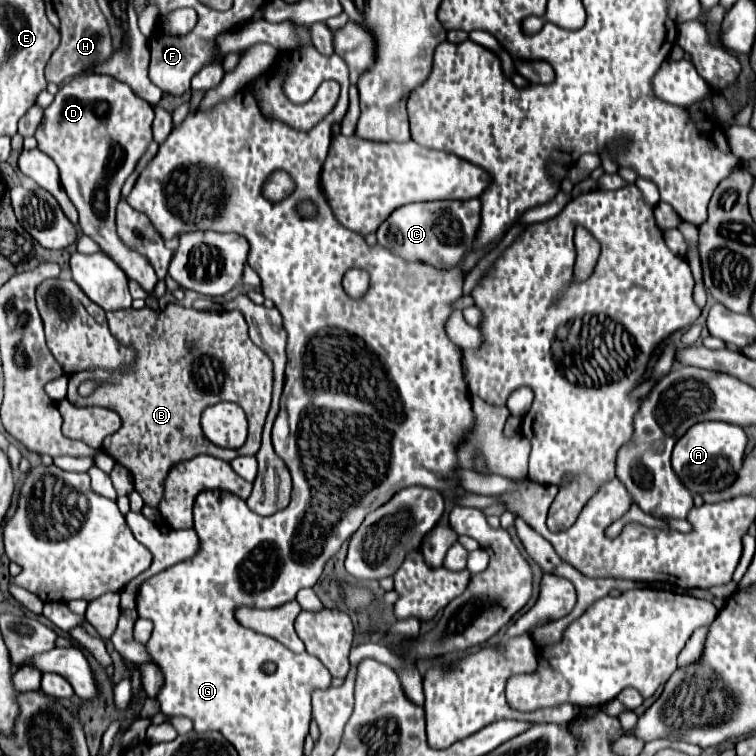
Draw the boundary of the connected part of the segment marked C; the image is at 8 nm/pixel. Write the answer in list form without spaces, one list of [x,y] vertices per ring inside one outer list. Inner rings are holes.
[[[479,199],[469,201],[425,201],[397,207],[377,229],[379,245],[403,255],[403,259],[425,261],[435,267],[451,267],[471,249],[481,219]]]

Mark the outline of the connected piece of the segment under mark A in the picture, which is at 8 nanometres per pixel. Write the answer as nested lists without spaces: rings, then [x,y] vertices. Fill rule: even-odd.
[[[703,421],[695,423],[677,443],[673,449],[671,465],[681,483],[693,493],[707,493],[707,491],[723,491],[739,475],[747,449],[747,435],[739,425],[727,425],[723,421]]]

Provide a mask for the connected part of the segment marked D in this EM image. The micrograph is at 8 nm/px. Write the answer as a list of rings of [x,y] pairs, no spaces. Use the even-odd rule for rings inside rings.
[[[81,73],[61,85],[53,103],[45,109],[36,129],[38,149],[49,155],[61,173],[61,183],[79,211],[79,225],[125,273],[135,279],[149,295],[157,285],[153,267],[139,253],[123,245],[115,233],[115,207],[121,199],[121,187],[133,173],[137,161],[153,141],[153,107],[139,99],[131,87],[111,75]]]

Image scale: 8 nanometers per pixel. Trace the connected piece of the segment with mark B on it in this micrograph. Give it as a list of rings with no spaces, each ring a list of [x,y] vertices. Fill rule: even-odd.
[[[167,305],[163,311],[153,311],[149,307],[143,309],[121,309],[107,313],[109,329],[119,343],[127,343],[139,351],[139,367],[135,367],[135,375],[111,375],[109,371],[81,371],[69,377],[69,393],[67,399],[73,405],[99,405],[113,409],[121,417],[121,429],[109,435],[103,441],[103,451],[111,455],[117,463],[125,465],[131,471],[135,489],[143,497],[143,501],[151,507],[157,507],[165,493],[165,477],[171,467],[187,461],[197,455],[211,455],[223,461],[231,461],[239,455],[255,455],[261,445],[263,423],[271,405],[271,387],[273,387],[273,363],[265,351],[261,351],[247,335],[247,323],[239,311],[223,311],[209,313],[197,309],[185,309],[181,305]],[[187,343],[199,343],[193,351],[187,349]],[[87,379],[99,381],[97,389],[81,397],[77,393],[79,385]],[[219,401],[235,401],[243,407],[249,419],[249,437],[239,449],[223,449],[213,445],[201,431],[201,413],[205,407]]]

